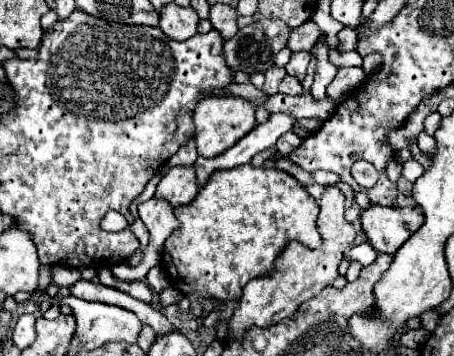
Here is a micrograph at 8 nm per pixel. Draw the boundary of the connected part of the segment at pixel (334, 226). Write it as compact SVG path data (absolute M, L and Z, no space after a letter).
M325 186L325 192L319 200L319 220L317 228L323 238L323 244L315 250L305 248L299 242L289 242L275 260L275 268L267 276L253 278L245 288L237 310L229 320L229 336L241 338L241 334L251 326L273 326L283 318L291 318L297 312L297 306L317 296L325 286L329 286L337 276L337 266L343 260L343 252L353 246L355 228L343 216L345 196L337 186Z

